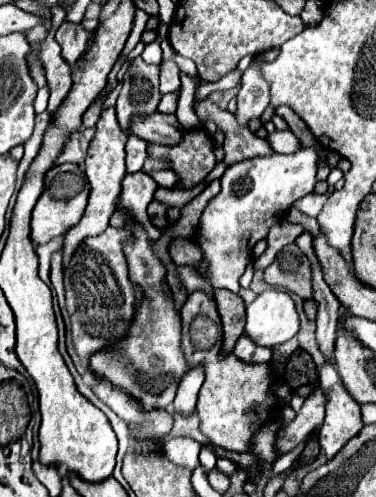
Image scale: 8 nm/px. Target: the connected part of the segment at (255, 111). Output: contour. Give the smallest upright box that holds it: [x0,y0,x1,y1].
[235,65,269,127]

